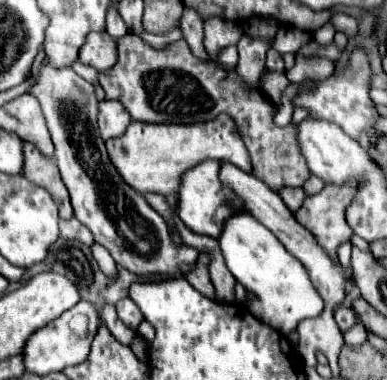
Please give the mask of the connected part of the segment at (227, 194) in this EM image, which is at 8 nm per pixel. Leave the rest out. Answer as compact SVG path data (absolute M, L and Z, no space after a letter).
M204 160L198 166L190 168L182 176L182 184L178 190L178 216L180 220L196 234L204 234L210 238L218 238L222 232L222 226L226 224L226 218L232 218L234 214L246 210L244 202L230 190L222 180L218 178L220 174L220 160Z

